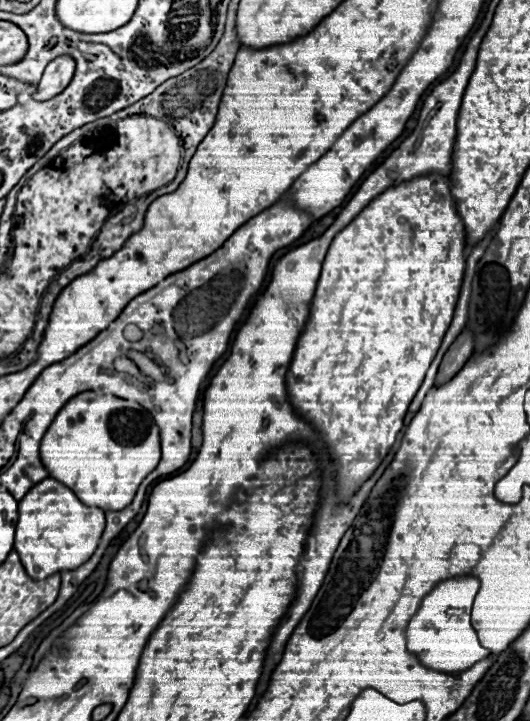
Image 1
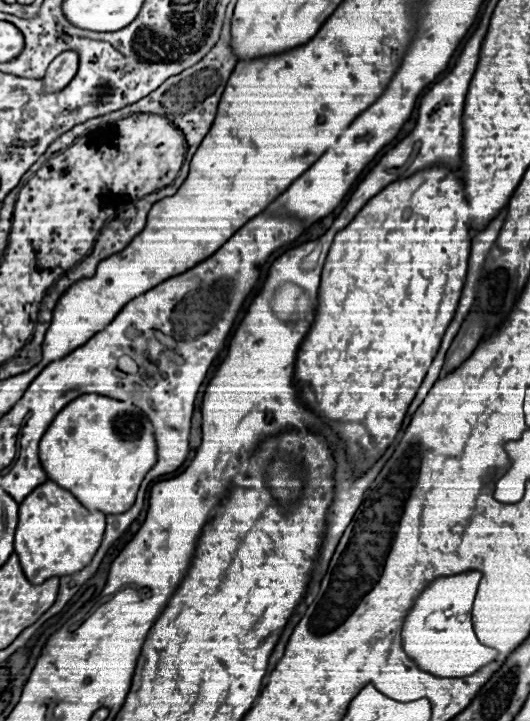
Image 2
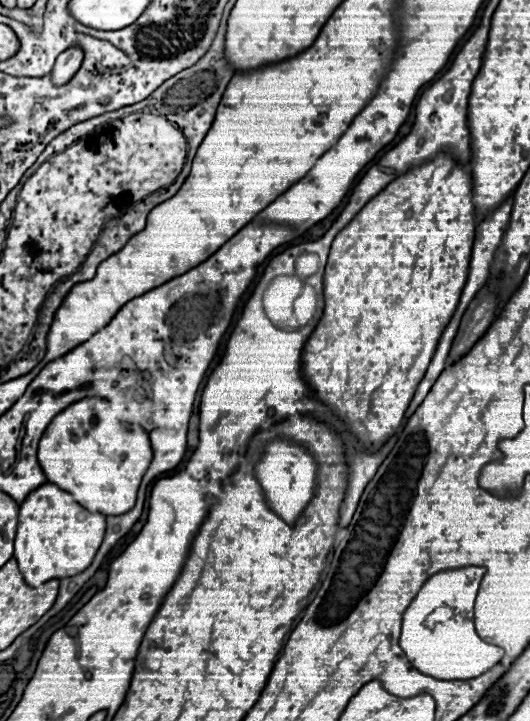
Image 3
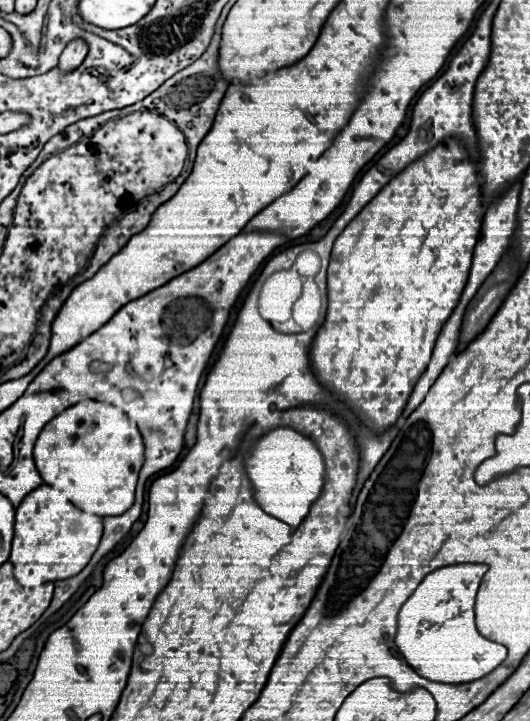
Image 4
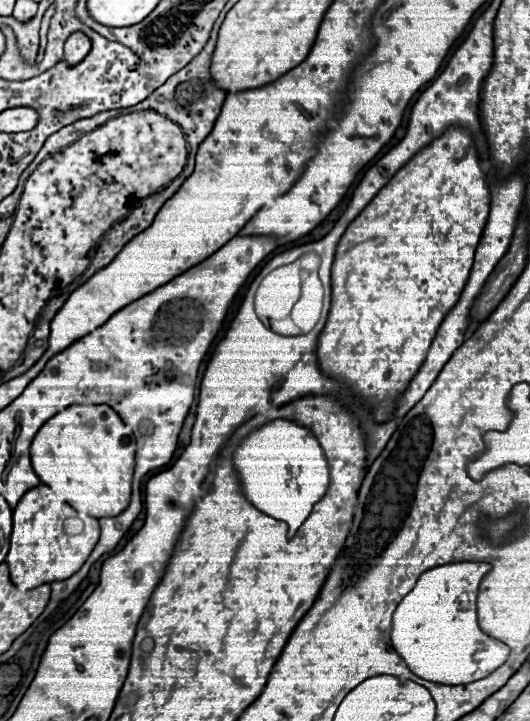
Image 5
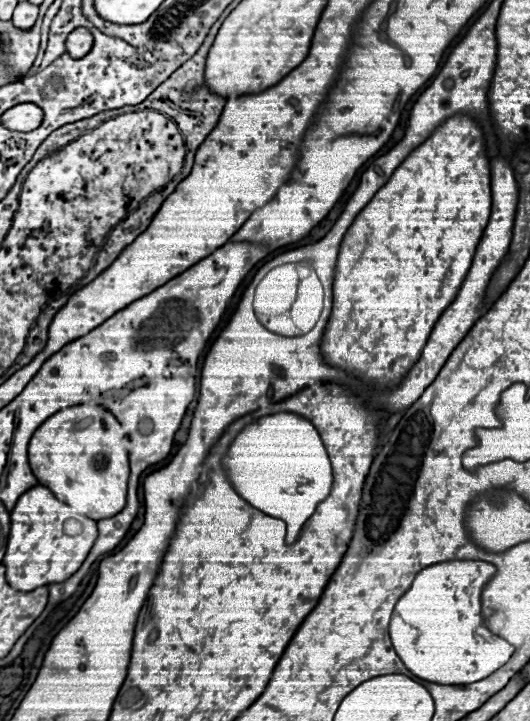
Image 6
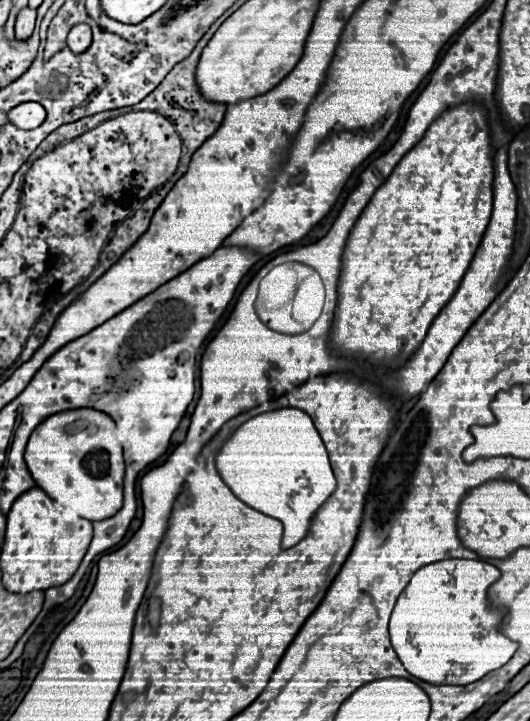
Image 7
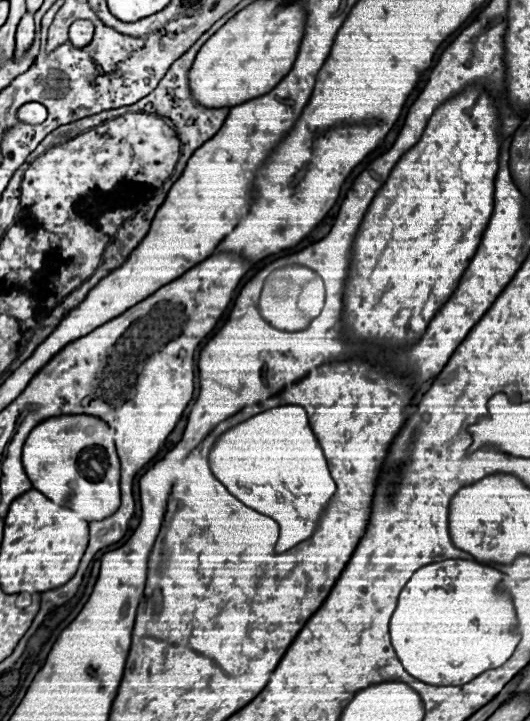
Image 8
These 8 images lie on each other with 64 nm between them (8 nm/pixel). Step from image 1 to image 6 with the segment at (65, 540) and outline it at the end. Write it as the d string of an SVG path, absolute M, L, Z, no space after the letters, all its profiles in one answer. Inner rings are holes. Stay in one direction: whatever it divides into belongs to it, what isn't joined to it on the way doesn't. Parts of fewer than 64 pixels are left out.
M34 486L32 490L24 492L10 512L12 520L12 534L8 534L8 546L6 556L2 564L6 566L6 580L14 590L30 592L40 586L48 586L54 582L64 582L72 572L76 572L82 562L86 560L96 536L96 520L80 514L72 514L70 508L44 486ZM68 518L78 518L84 524L84 530L76 536L66 536L62 530L62 524Z

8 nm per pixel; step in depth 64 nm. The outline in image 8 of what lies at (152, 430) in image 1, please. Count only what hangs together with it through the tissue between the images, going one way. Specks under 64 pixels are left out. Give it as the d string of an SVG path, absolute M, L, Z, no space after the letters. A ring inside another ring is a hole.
M64 414L44 420L30 432L24 444L22 462L28 478L32 480L32 486L54 504L72 510L78 518L98 522L112 516L120 508L120 458L114 444L114 430L108 428L108 422L98 416Z

